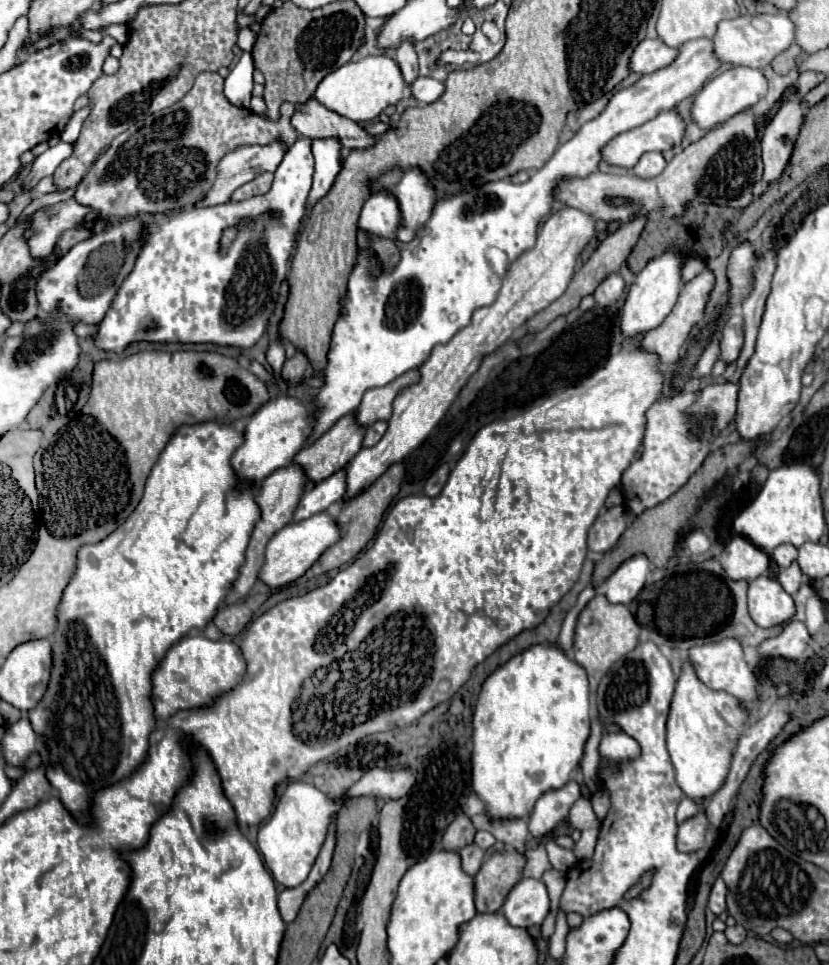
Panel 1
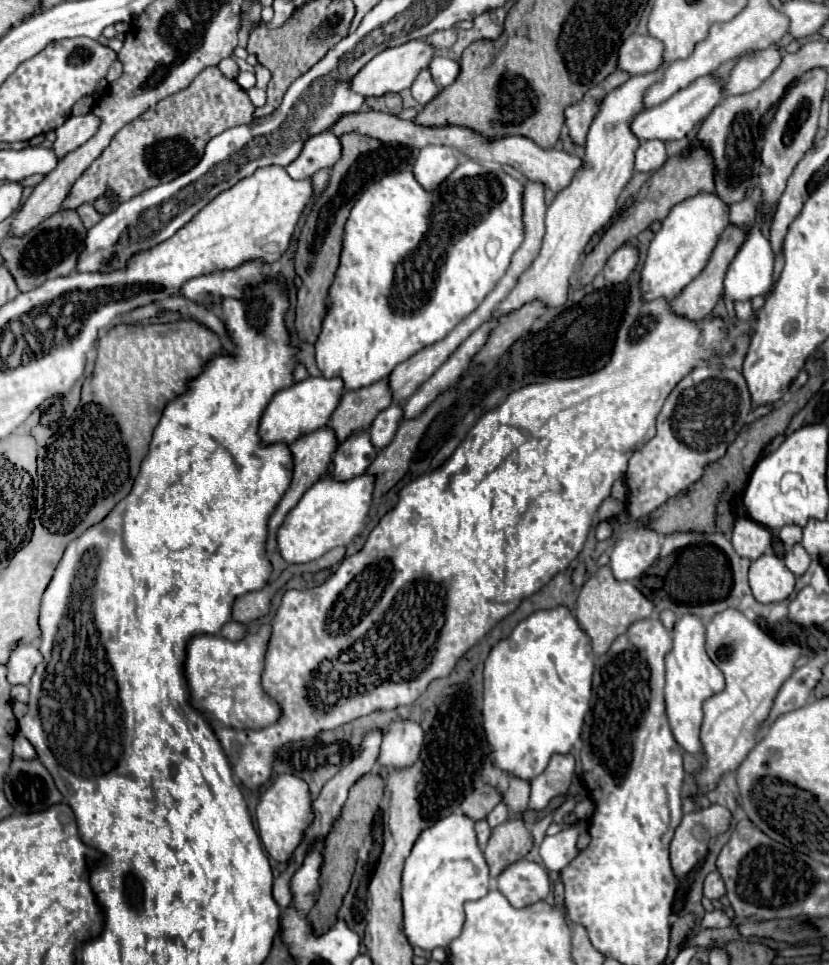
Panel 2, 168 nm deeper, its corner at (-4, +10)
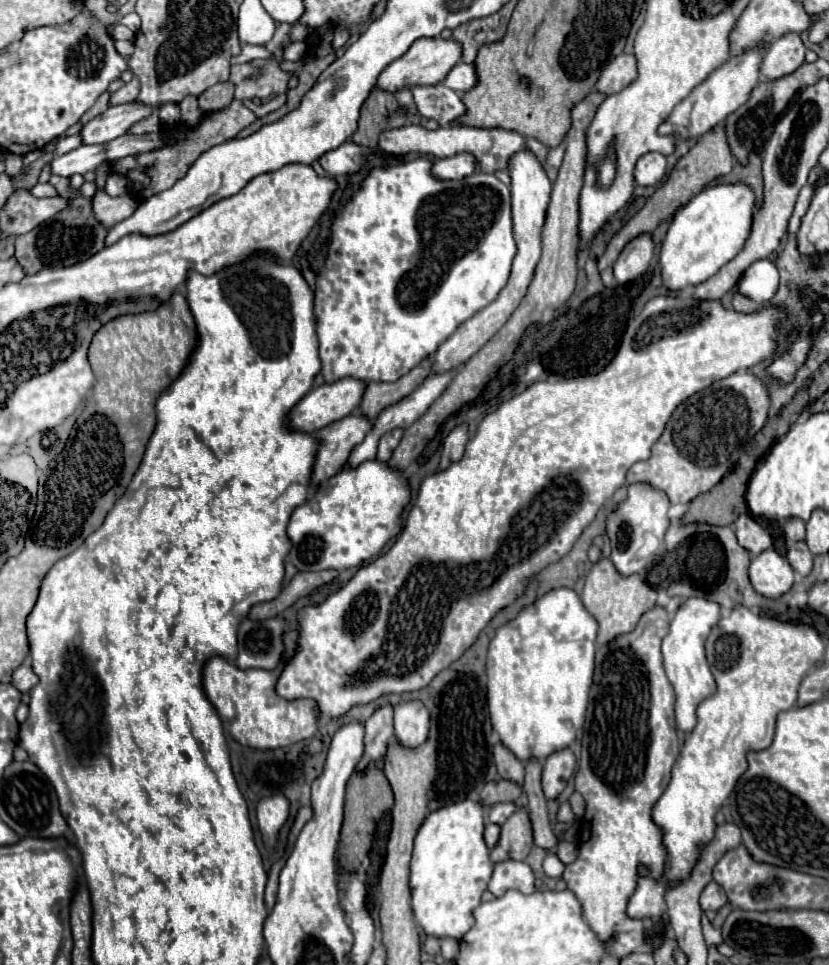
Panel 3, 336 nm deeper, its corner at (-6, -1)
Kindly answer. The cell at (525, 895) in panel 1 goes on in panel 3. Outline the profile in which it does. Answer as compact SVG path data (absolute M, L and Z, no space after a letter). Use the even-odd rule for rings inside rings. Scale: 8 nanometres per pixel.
M508 859L508 861L494 865L494 875L488 883L488 891L494 897L502 897L510 889L516 889L516 891L526 893L526 895L536 891L534 873L532 873L528 863Z

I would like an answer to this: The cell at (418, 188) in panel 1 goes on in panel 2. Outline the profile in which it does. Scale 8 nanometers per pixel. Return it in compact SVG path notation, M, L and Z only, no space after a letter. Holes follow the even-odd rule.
M426 146L414 164L414 174L424 188L436 188L454 172L460 156L450 146Z

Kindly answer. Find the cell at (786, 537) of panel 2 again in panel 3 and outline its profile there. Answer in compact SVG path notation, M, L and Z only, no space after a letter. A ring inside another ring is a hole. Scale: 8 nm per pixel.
M788 519L784 527L784 537L788 543L798 543L804 541L804 531L806 531L806 523L802 519Z

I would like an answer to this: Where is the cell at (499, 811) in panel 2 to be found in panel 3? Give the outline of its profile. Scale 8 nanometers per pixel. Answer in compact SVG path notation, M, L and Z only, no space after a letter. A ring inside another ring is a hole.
M496 803L496 805L490 809L490 821L496 823L496 825L502 825L514 811L516 811L514 803Z

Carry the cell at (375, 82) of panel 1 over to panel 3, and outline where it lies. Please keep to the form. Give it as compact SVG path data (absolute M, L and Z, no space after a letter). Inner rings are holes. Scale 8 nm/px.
M434 37L434 39L418 39L400 59L392 61L378 77L376 87L380 87L382 91L400 91L404 87L416 87L416 85L436 85L442 83L444 77L448 75L448 71L460 61L462 49L454 39L442 39L442 37Z

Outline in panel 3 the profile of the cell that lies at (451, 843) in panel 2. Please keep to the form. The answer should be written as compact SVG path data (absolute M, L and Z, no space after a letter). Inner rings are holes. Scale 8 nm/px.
M470 799L462 803L446 805L426 817L422 823L416 839L414 839L414 853L410 863L410 891L412 891L412 911L416 925L428 935L436 939L454 937L462 939L464 933L472 929L472 909L480 905L480 897L488 887L492 877L492 863L488 857L488 847L484 843L484 807Z

